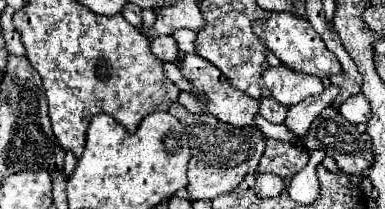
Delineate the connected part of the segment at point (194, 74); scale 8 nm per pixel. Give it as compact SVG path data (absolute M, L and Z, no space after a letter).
M185 54L175 62L181 70L181 74L193 84L195 92L193 98L201 104L205 114L215 116L219 122L231 124L231 126L251 126L255 128L255 116L259 114L259 102L251 100L249 96L243 96L243 92L235 92L235 88L231 88L231 84L227 84L227 78L219 72L219 68L215 68L209 60L197 56L197 54Z

